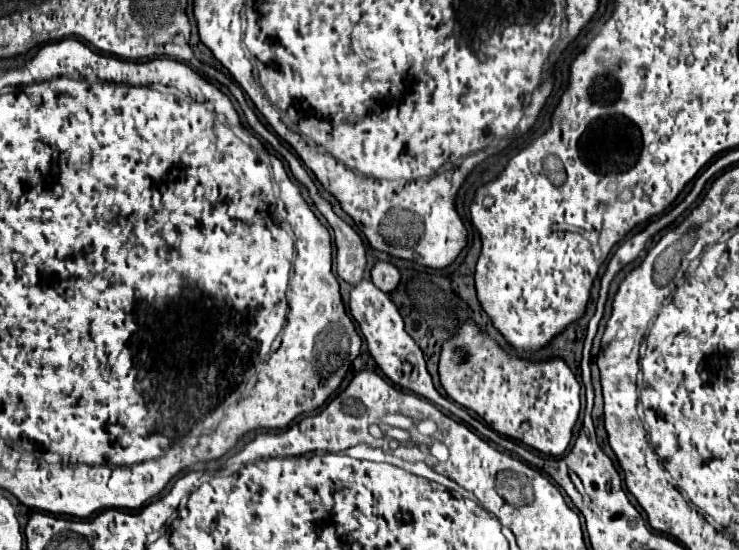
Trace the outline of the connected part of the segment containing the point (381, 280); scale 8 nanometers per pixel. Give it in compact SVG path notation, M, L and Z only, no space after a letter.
M378 260L372 266L370 276L372 276L372 282L384 292L392 292L400 282L400 272L396 270L396 266L392 262L384 262L384 260Z

